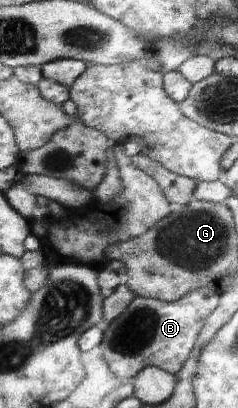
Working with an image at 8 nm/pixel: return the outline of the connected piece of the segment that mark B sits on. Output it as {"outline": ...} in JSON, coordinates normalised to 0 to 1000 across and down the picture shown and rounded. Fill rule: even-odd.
{"outline":[[[891,701],[790,716],[739,740],[567,728],[546,750],[445,801],[433,819],[429,873],[487,926],[571,924],[605,902],[655,897],[739,919],[815,853],[815,833],[849,794],[924,743],[924,718]]]}

